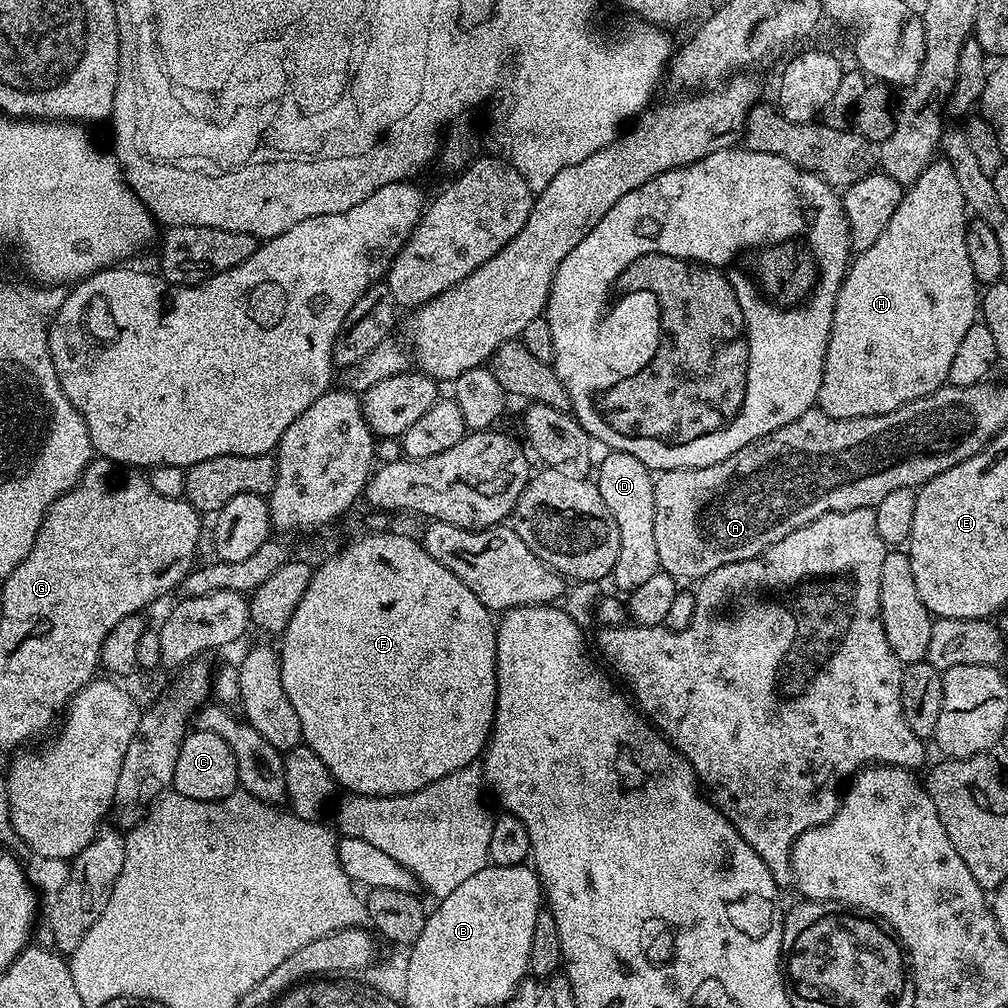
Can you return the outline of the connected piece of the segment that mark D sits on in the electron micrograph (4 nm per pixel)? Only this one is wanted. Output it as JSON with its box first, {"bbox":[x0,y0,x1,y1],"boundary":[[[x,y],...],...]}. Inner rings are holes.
{"bbox":[594,451,661,593],"boundary":[[[609,451],[604,461],[599,461],[594,472],[594,483],[602,494],[602,502],[606,502],[606,510],[614,514],[614,522],[618,522],[620,545],[618,546],[618,562],[612,567],[611,583],[614,582],[621,588],[621,593],[633,592],[642,582],[654,578],[656,572],[661,571],[658,562],[658,549],[654,543],[654,476],[645,464],[638,462],[634,454]]]}

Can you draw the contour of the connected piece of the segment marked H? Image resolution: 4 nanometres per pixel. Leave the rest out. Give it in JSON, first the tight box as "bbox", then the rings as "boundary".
{"bbox":[818,158,978,420],"boundary":[[[943,158],[933,159],[932,163],[926,166],[926,170],[918,174],[915,182],[907,185],[902,202],[898,202],[898,210],[894,210],[890,222],[886,222],[886,230],[878,234],[874,246],[870,246],[870,250],[859,253],[849,263],[848,271],[844,274],[844,281],[838,290],[838,298],[834,302],[834,318],[826,346],[826,362],[822,370],[822,386],[818,401],[820,411],[835,420],[881,416],[890,410],[898,410],[948,384],[954,353],[958,350],[958,345],[962,343],[966,330],[970,330],[970,326],[978,320],[978,281],[974,269],[970,266],[970,253],[966,250],[966,230],[969,223],[970,213],[965,205],[958,177],[954,174],[954,166],[950,166]]]}

